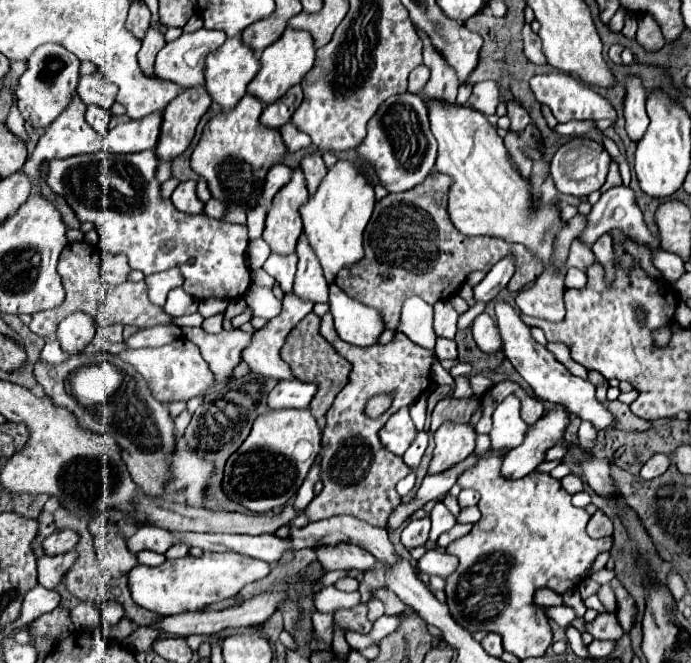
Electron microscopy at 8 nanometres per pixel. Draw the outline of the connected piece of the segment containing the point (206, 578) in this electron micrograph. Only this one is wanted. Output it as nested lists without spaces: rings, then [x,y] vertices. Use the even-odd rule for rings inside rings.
[[[202,553],[200,557],[182,557],[182,559],[166,559],[158,567],[136,565],[128,577],[128,587],[132,599],[148,611],[160,615],[174,615],[182,611],[198,611],[210,603],[224,601],[236,595],[244,585],[264,579],[270,573],[270,563],[252,559],[240,553]]]

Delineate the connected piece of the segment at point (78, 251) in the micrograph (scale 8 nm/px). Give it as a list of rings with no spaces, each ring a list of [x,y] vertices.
[[[68,243],[68,247],[60,255],[58,263],[58,273],[62,277],[62,285],[66,291],[64,303],[54,309],[38,311],[32,315],[32,323],[28,325],[36,335],[46,337],[56,333],[58,323],[74,313],[74,311],[86,311],[94,317],[96,325],[112,325],[112,323],[122,323],[122,325],[132,325],[132,327],[152,327],[152,325],[170,325],[172,317],[158,305],[154,305],[148,299],[146,287],[142,283],[132,283],[124,281],[120,285],[110,285],[100,277],[100,263],[102,255],[100,249],[88,243]]]

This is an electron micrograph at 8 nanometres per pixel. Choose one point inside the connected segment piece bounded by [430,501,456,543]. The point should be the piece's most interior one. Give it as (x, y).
(442, 520)

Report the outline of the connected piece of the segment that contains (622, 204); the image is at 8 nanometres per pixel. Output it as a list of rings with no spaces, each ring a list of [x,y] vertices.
[[[616,185],[602,193],[600,201],[588,213],[588,223],[580,239],[592,245],[600,235],[608,233],[610,229],[620,229],[624,235],[636,239],[638,243],[660,249],[658,237],[654,237],[644,223],[634,191],[626,185]]]

